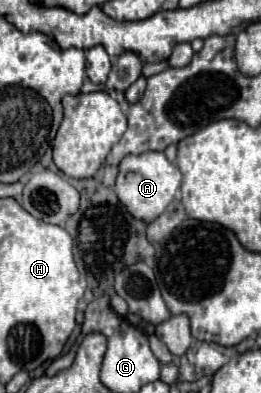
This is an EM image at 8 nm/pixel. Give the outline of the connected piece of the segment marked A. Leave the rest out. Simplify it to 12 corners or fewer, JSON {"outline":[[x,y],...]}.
{"outline":[[164,153],[120,161],[114,191],[150,223],[174,201],[180,169]]}

